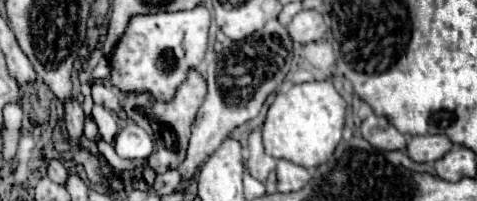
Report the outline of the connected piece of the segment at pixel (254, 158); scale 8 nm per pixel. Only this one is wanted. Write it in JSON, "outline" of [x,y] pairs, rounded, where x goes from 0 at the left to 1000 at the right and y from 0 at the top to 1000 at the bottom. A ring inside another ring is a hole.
{"outline":[[[530,652],[522,672],[518,701],[518,741],[522,741],[522,791],[518,791],[518,841],[522,861],[543,891],[547,910],[560,900],[568,841],[581,821],[581,801],[572,781],[560,781],[551,761],[551,711],[547,711],[547,652]]]}

